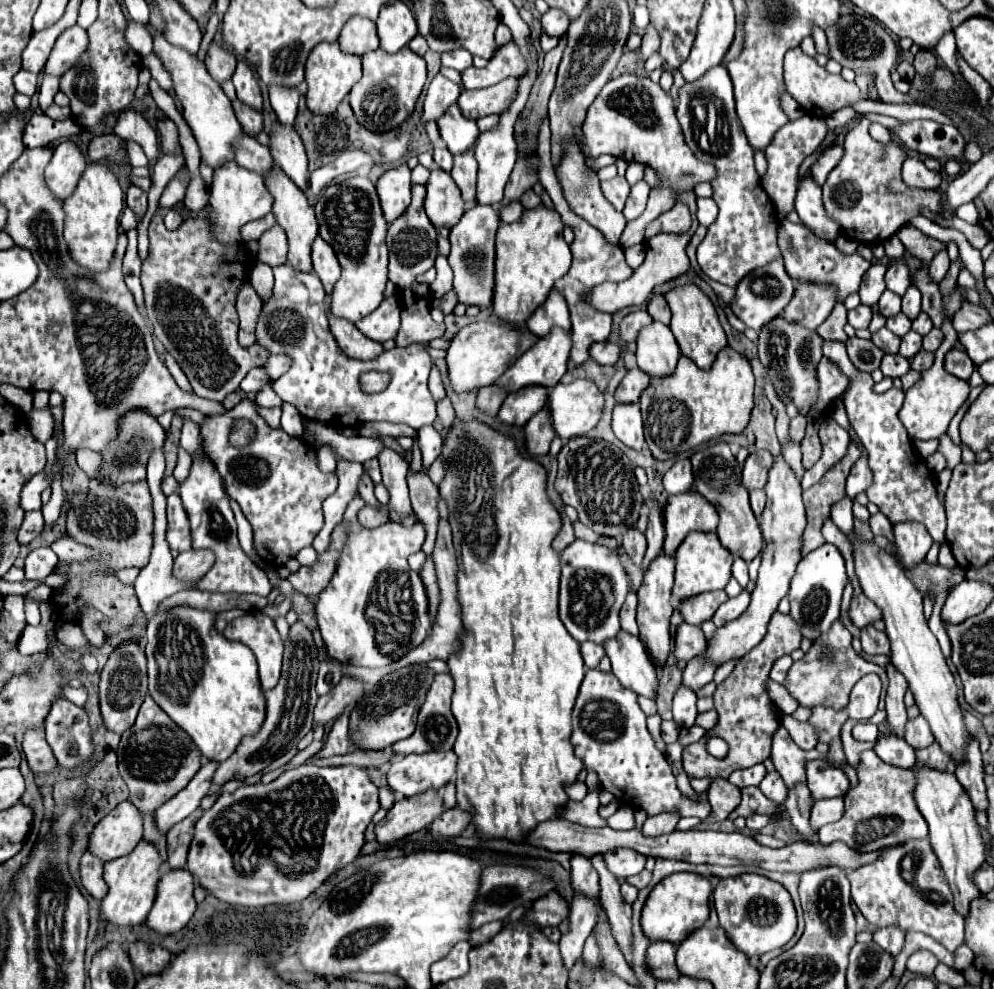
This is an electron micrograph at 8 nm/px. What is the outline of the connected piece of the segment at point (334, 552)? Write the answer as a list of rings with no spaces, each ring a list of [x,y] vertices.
[[[335,526],[333,546],[329,546],[325,554],[319,554],[313,566],[301,566],[295,574],[287,578],[293,584],[293,588],[305,596],[317,596],[333,576],[333,570],[337,568],[337,558],[341,554],[345,540],[347,540],[347,532],[343,530],[343,526]]]

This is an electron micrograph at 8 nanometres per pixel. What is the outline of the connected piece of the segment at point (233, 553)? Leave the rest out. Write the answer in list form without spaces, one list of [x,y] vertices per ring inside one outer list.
[[[205,452],[203,456],[193,456],[191,472],[189,476],[181,482],[181,500],[183,506],[189,514],[191,522],[191,536],[193,536],[193,548],[209,548],[215,552],[217,560],[213,568],[197,582],[199,590],[209,590],[209,592],[239,592],[239,594],[259,594],[259,596],[269,596],[271,592],[271,582],[267,574],[251,562],[251,558],[241,550],[239,540],[237,540],[237,524],[233,510],[229,506],[229,498],[223,490],[221,476]]]

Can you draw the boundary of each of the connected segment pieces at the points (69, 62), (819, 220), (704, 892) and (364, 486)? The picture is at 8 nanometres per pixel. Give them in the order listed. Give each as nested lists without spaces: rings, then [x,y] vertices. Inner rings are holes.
[[[81,26],[67,28],[55,42],[55,48],[47,60],[45,72],[53,76],[61,76],[65,70],[69,70],[73,64],[79,62],[81,54],[87,48],[87,32]]]
[[[807,174],[797,190],[795,196],[795,210],[801,218],[801,222],[813,230],[817,238],[823,238],[827,242],[835,242],[841,236],[841,228],[837,222],[833,222],[823,208],[821,202],[821,188],[813,182],[813,178]]]
[[[671,874],[661,880],[645,900],[641,912],[641,928],[651,942],[667,940],[671,944],[681,944],[693,930],[701,928],[709,918],[709,896],[713,888],[709,878],[699,874]]]
[[[363,470],[363,476],[361,476],[359,494],[363,496],[363,500],[365,500],[367,504],[379,504],[377,498],[375,498],[375,494],[373,494],[373,482],[371,482],[371,478],[369,478],[369,474],[367,474],[365,470]]]

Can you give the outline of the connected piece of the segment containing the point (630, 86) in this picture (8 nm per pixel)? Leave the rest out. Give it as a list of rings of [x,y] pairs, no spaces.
[[[623,74],[615,80],[609,80],[595,102],[589,106],[587,118],[583,122],[583,132],[587,138],[587,154],[597,158],[601,154],[611,154],[627,162],[641,162],[651,166],[661,174],[657,188],[661,192],[651,192],[647,210],[633,222],[627,222],[627,228],[621,236],[621,246],[629,248],[645,240],[645,226],[653,222],[659,214],[671,210],[677,202],[677,194],[693,190],[699,182],[711,182],[717,176],[717,170],[709,162],[701,162],[689,150],[683,140],[681,126],[675,116],[673,98],[647,76]]]

